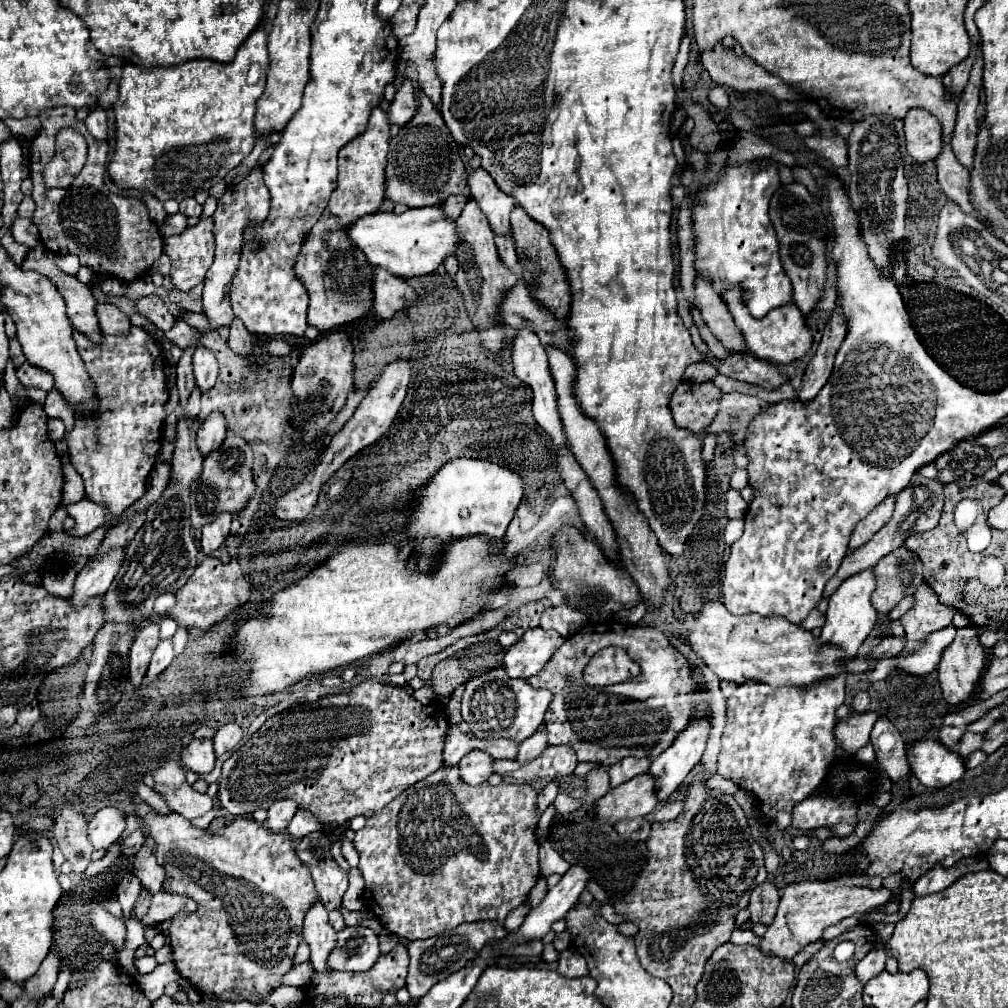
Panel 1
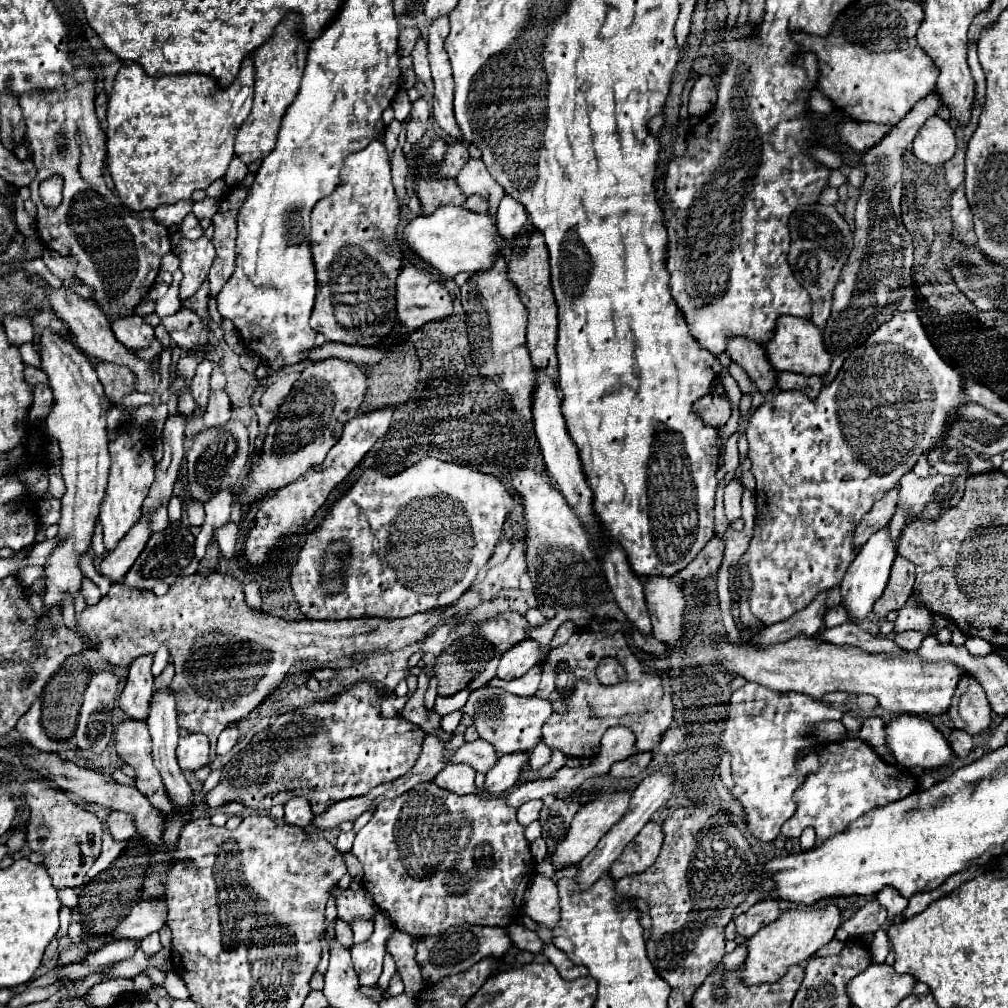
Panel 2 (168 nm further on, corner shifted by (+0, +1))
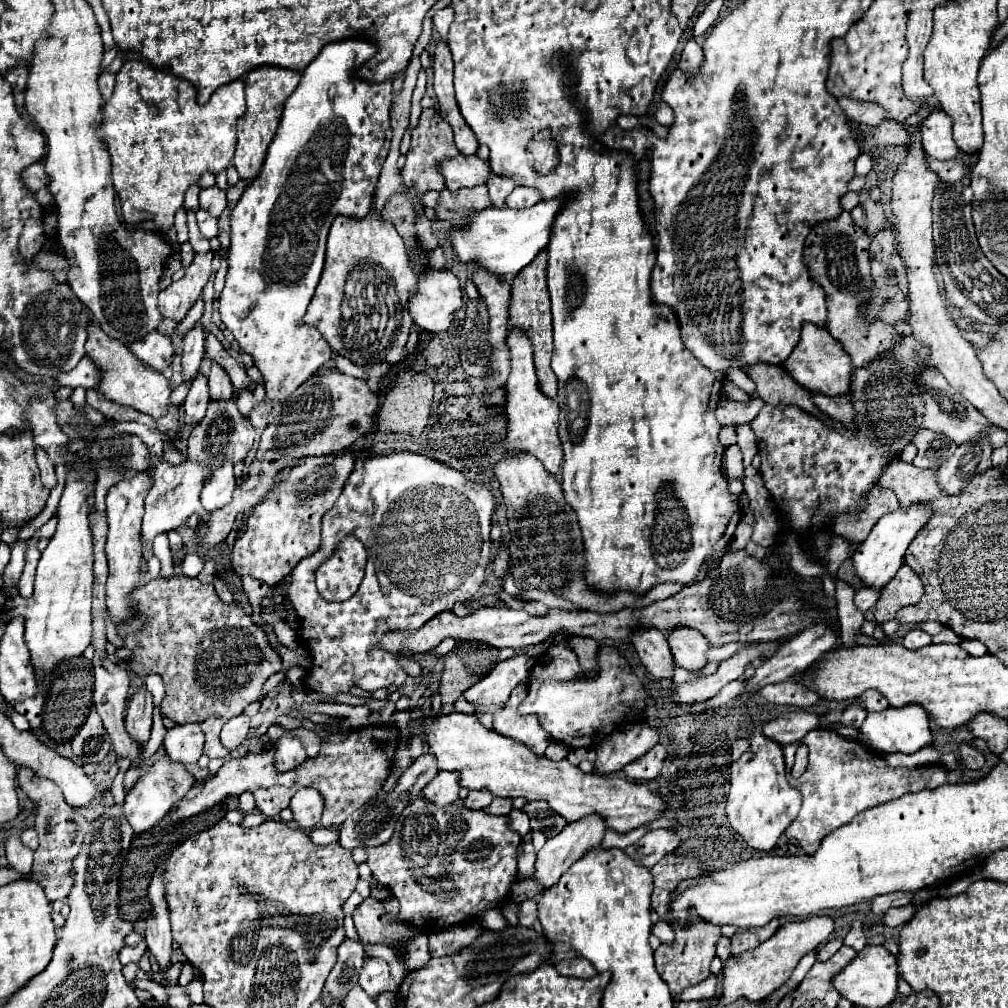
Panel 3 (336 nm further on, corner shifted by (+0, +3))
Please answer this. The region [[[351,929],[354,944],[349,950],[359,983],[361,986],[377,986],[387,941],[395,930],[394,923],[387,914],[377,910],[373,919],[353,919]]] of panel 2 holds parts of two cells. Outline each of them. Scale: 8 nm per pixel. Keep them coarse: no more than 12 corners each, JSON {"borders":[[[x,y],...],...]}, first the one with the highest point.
{"borders":[[[377,910],[370,938],[349,949],[361,986],[377,986],[394,923]],[[357,918],[351,924],[354,943],[370,938],[373,919]]]}

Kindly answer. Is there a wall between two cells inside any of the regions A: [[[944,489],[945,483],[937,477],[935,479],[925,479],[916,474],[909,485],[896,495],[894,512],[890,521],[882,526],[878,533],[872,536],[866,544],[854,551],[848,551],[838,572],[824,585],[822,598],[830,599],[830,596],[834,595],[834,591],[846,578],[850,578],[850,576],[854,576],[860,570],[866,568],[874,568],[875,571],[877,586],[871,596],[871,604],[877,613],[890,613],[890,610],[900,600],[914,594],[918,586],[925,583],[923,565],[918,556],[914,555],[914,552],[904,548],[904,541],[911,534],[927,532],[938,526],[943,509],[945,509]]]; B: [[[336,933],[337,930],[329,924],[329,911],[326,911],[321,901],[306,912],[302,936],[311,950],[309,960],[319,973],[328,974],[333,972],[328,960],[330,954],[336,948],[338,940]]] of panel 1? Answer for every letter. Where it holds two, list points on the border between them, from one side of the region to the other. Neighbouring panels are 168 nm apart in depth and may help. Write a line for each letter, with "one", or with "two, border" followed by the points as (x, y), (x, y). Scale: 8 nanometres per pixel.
A: two, border (903, 545), (884, 555), (873, 567)
B: one

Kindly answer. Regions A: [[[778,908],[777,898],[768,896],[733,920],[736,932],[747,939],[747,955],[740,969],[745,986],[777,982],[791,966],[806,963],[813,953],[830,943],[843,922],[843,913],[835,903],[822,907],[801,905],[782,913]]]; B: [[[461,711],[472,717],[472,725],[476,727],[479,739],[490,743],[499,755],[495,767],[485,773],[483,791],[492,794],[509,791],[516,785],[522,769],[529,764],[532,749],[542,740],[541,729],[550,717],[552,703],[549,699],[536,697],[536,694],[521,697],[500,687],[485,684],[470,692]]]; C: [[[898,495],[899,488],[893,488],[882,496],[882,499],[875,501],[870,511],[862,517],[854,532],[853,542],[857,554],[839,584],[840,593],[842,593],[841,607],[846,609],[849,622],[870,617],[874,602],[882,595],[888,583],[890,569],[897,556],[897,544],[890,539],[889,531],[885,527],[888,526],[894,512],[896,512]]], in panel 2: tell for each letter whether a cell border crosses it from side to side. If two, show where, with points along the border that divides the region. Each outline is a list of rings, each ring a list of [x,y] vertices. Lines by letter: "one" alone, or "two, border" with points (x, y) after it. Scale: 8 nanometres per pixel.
A: two, border (781, 913), (772, 922), (762, 926), (747, 940)
B: two, border (530, 752), (519, 750), (507, 752), (499, 756)
C: two, border (884, 528), (882, 527), (877, 530), (857, 549)

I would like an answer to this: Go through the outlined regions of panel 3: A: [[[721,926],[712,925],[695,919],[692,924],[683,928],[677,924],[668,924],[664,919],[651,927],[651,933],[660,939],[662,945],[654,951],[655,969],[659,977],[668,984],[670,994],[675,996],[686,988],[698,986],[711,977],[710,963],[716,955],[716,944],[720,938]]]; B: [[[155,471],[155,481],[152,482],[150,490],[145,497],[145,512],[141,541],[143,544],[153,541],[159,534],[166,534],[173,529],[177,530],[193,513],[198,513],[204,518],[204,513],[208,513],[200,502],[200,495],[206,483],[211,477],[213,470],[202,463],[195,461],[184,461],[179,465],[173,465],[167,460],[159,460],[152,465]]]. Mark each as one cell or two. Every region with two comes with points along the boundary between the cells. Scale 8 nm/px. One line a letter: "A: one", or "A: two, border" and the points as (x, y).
A: two, border (671, 924), (674, 940), (669, 944), (662, 944)
B: one

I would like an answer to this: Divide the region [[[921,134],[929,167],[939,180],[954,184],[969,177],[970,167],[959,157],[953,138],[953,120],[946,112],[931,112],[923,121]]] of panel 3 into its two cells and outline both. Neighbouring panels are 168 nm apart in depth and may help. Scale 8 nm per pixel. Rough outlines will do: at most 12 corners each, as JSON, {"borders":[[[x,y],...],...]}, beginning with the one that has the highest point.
{"borders":[[[931,112],[921,134],[927,158],[959,156],[953,120]],[[959,156],[927,158],[939,180],[956,183],[969,177],[970,167]]]}

